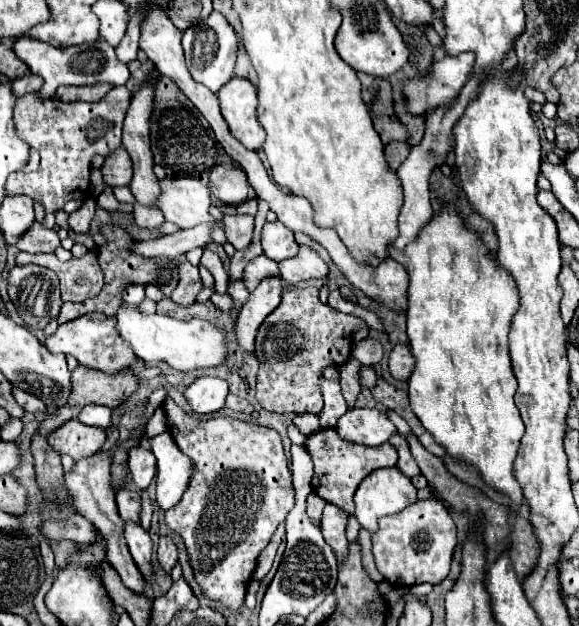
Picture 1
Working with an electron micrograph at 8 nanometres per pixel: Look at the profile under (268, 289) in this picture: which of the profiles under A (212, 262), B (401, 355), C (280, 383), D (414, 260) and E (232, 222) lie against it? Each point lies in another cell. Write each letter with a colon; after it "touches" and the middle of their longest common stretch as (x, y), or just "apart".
A: apart
B: apart
C: touches (264, 319)
D: apart
E: apart

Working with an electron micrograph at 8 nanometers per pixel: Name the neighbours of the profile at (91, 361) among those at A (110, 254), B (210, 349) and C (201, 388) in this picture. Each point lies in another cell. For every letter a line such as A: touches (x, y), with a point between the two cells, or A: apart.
A: touches (88, 313)
B: touches (125, 339)
C: apart

